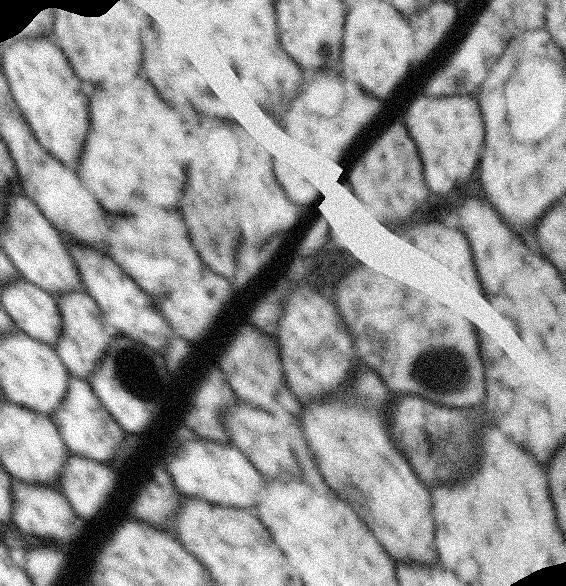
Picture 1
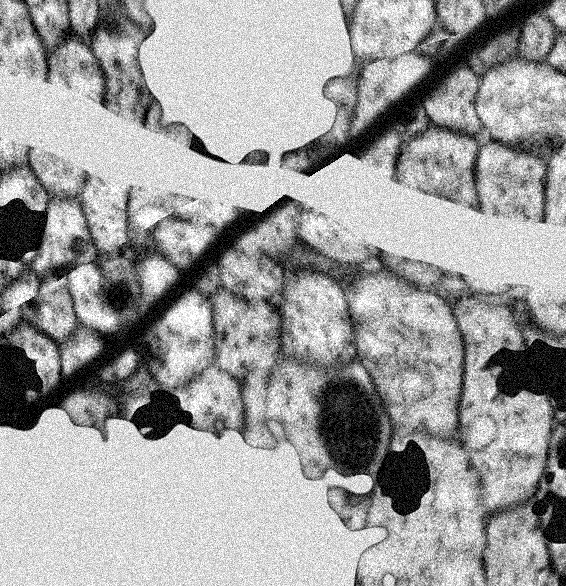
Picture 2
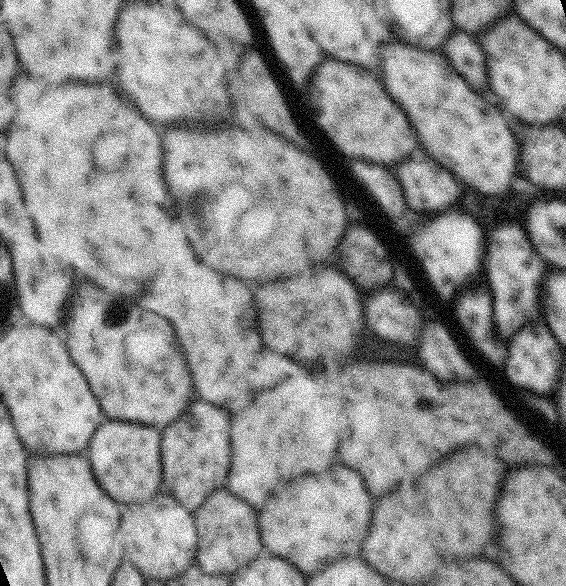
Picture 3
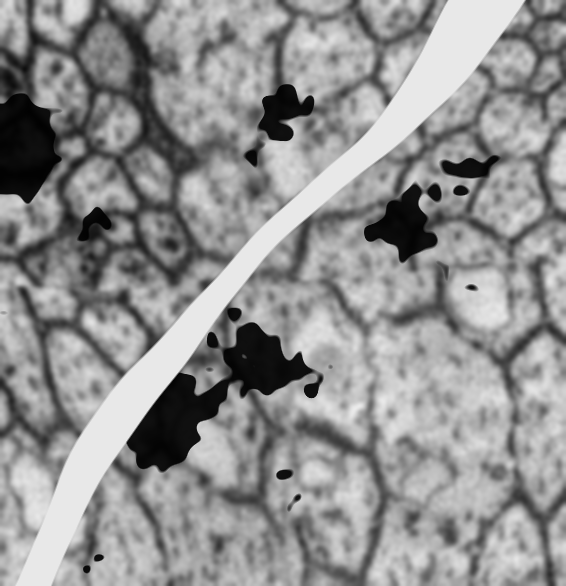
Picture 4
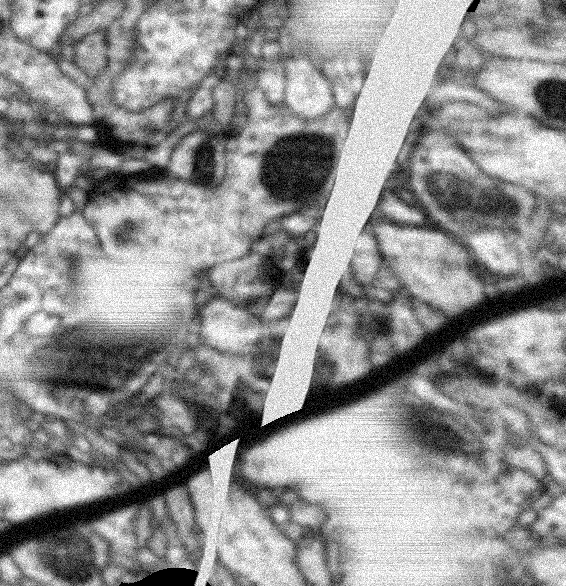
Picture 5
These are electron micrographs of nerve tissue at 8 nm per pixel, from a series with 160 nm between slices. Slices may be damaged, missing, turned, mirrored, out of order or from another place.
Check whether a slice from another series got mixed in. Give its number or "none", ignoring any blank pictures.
5

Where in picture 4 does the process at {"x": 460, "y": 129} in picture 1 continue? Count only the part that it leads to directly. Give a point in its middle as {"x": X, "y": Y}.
{"x": 511, "y": 202}

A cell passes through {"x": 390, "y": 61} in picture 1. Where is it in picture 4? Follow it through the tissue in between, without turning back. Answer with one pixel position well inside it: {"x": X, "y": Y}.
{"x": 395, "y": 2}

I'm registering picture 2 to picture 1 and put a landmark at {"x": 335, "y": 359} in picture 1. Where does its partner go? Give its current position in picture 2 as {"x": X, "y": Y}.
{"x": 343, "y": 376}

